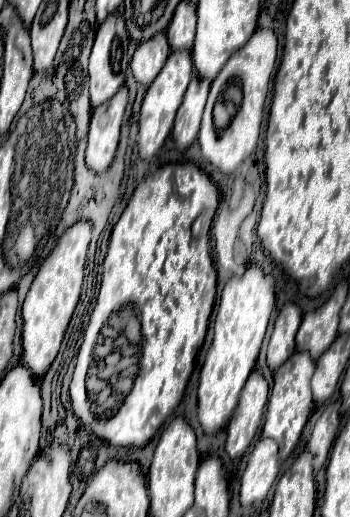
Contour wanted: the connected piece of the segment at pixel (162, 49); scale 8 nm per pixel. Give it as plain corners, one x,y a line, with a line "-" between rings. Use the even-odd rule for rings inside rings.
163,32
153,36
153,40
141,42
131,60
131,72
135,80
143,86
149,86
161,72
167,56
169,56
169,44

